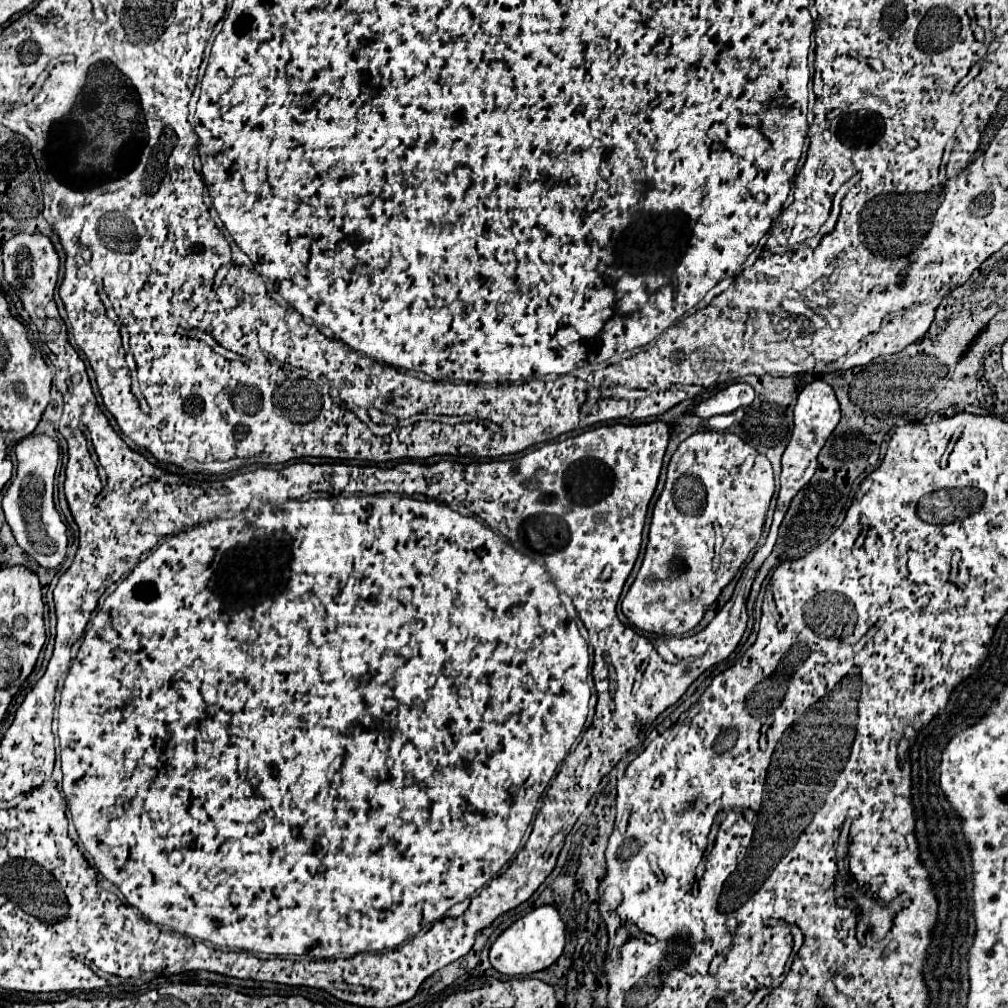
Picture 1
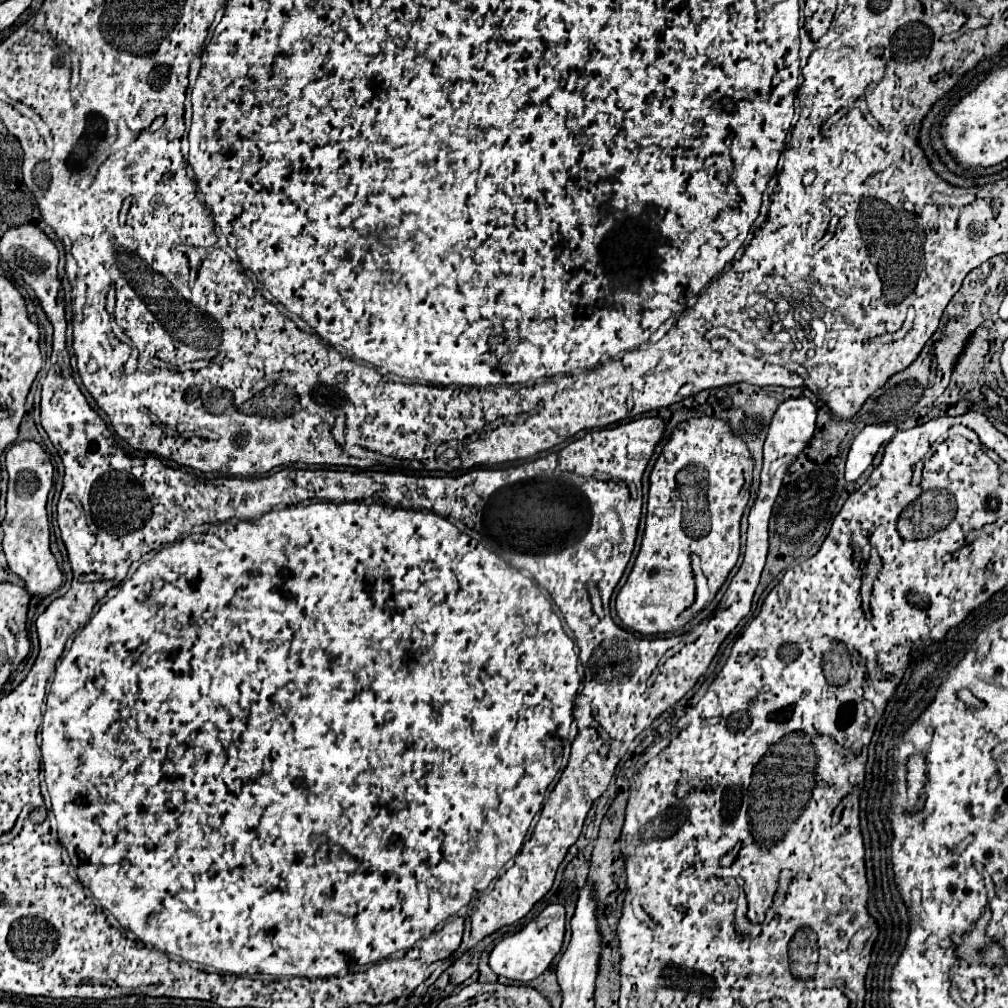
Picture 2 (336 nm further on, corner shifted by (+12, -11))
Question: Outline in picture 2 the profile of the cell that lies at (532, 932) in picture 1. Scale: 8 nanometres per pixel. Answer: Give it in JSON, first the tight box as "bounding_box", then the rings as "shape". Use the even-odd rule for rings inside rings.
{"bounding_box":[490,904,564,982],"shape":[[[550,904],[542,910],[538,918],[534,918],[528,926],[524,926],[520,932],[502,938],[492,954],[490,954],[490,968],[504,978],[516,980],[516,982],[530,982],[538,978],[554,960],[554,956],[560,952],[564,942],[564,906],[562,904]]]}

